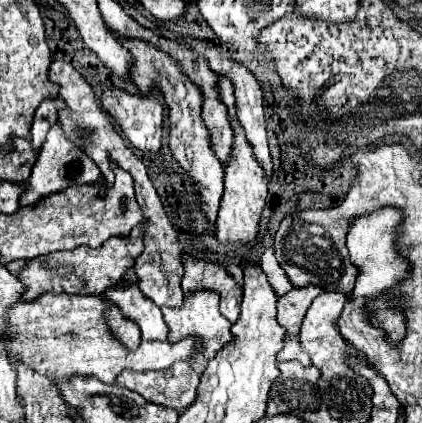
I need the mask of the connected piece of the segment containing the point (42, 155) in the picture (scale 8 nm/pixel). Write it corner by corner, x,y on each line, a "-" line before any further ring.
55,124
49,134
47,140
37,156
37,162
31,170
31,178
25,182
25,192
19,198
19,206
27,208
27,206
35,206
39,200
43,200
43,196
55,194
55,192
63,192
69,186
83,186
83,184
95,184
99,178
99,166
71,140
65,138
61,124

